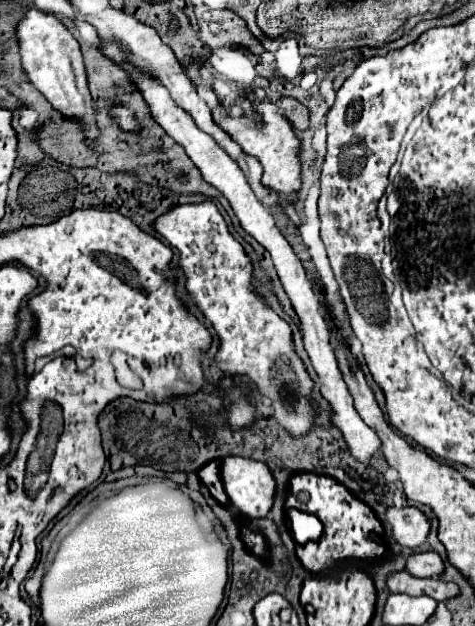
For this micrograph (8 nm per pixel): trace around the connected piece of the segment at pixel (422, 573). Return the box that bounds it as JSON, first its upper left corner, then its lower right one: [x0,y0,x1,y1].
[405,551,443,577]

